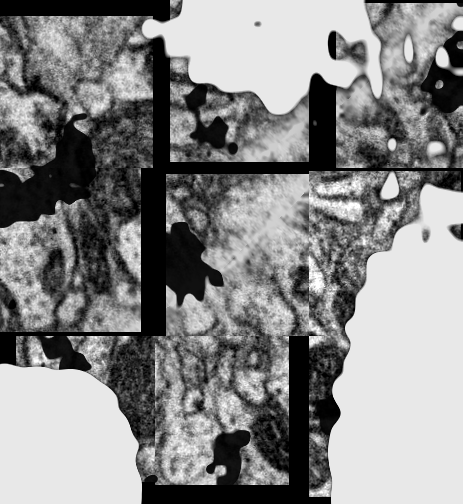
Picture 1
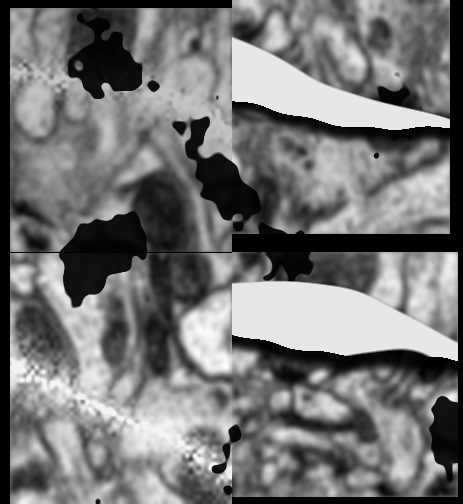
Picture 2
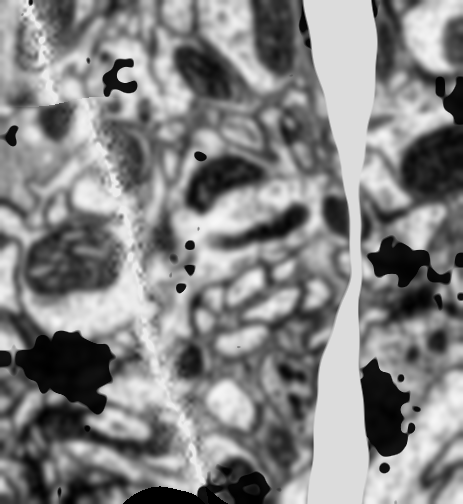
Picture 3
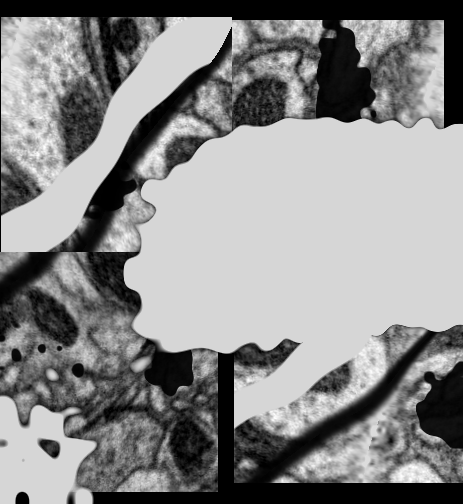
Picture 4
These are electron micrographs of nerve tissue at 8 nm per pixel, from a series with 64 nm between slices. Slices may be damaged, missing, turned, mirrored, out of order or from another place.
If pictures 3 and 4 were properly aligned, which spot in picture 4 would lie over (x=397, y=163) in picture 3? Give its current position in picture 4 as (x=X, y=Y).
(x=84, y=258)

